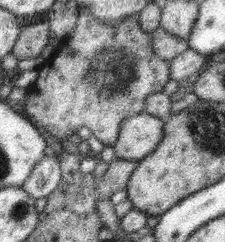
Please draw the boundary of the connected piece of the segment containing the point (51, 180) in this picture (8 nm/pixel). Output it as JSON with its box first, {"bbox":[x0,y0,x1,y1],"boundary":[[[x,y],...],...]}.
{"bbox":[22,156,61,200],"boundary":[[[44,156],[34,166],[28,180],[22,184],[22,189],[28,192],[35,200],[48,197],[56,190],[61,180],[61,169],[58,158]]]}

